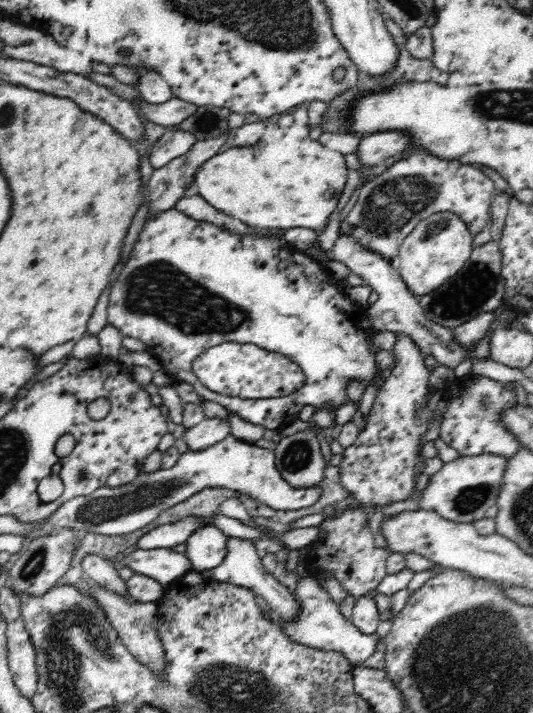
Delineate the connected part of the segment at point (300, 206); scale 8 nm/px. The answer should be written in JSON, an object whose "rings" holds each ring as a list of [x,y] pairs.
{"rings":[[[268,126],[256,144],[231,147],[207,158],[206,162],[195,168],[193,174],[196,195],[222,214],[228,214],[256,229],[299,227],[323,232],[345,186],[349,169],[339,152],[322,146],[317,140],[302,140],[302,130],[304,128],[296,126],[271,130]]]}

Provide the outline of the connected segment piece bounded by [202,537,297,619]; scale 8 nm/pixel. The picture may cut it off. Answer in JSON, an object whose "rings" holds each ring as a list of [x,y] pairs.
{"rings":[[[228,537],[225,542],[225,553],[222,562],[216,568],[202,572],[202,576],[251,590],[260,602],[273,609],[273,615],[291,619],[297,611],[297,602],[291,595],[291,589],[285,585],[280,586],[280,583],[264,570],[260,555],[256,553],[254,541]]]}

